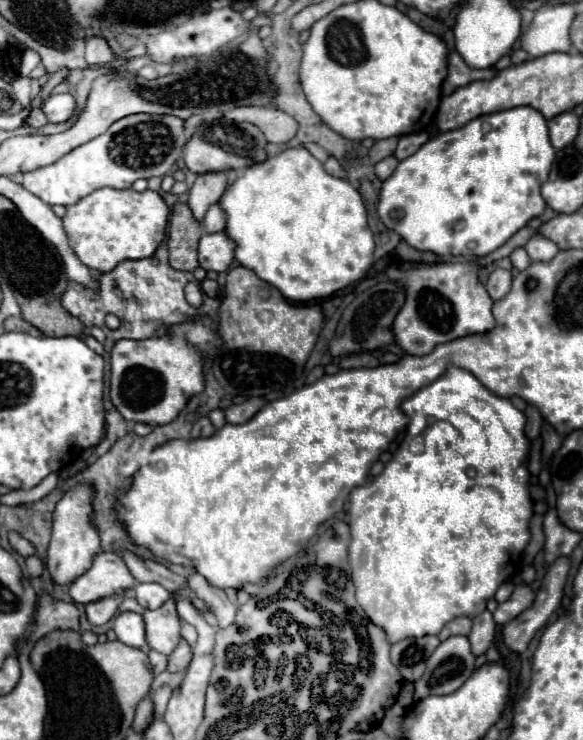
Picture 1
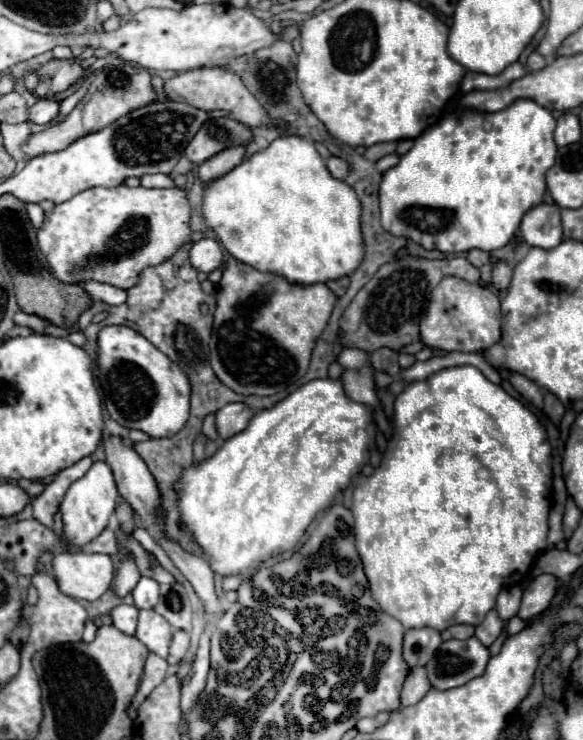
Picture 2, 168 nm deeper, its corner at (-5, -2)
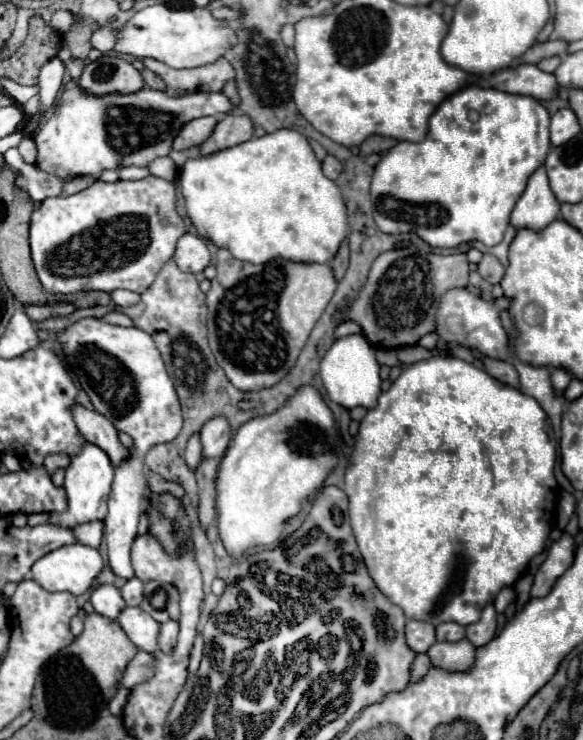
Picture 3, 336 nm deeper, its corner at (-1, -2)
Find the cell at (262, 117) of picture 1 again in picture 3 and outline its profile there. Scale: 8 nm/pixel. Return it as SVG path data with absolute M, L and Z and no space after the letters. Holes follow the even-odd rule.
M225 57L195 69L171 69L169 65L155 59L143 59L143 65L167 83L167 93L173 97L183 95L183 91L221 91L223 85L235 77L233 67Z

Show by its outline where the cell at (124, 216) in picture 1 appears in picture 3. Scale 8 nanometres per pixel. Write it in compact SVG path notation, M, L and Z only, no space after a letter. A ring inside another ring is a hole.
M145 177L139 181L95 181L91 187L69 195L49 197L41 201L31 217L31 259L37 277L47 293L67 295L77 291L115 291L129 289L143 293L155 281L161 267L173 257L177 239L185 233L183 219L177 213L175 185L159 177Z

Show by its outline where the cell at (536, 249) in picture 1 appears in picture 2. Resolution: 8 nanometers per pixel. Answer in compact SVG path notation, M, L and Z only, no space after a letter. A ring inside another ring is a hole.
M537 205L521 221L521 233L529 247L541 247L545 251L555 249L561 237L561 209L557 205Z

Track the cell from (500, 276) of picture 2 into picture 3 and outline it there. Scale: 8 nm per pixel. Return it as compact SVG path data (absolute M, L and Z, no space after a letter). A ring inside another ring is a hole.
M485 253L483 259L479 261L479 273L481 273L481 277L483 277L485 281L489 281L489 283L495 285L495 283L499 283L501 277L505 275L505 267L497 261L497 257Z

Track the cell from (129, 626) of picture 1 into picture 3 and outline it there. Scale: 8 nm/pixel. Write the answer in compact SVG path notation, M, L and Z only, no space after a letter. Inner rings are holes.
M97 585L91 593L91 605L95 607L97 613L117 619L117 613L125 607L125 601L121 601L121 593L115 585Z

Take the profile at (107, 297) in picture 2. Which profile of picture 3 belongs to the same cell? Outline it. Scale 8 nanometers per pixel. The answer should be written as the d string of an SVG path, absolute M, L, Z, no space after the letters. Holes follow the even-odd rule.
M117 289L111 293L113 297L113 303L119 305L119 307L129 307L129 305L135 305L141 301L141 295L139 293L133 293L133 291L125 291L125 289Z

